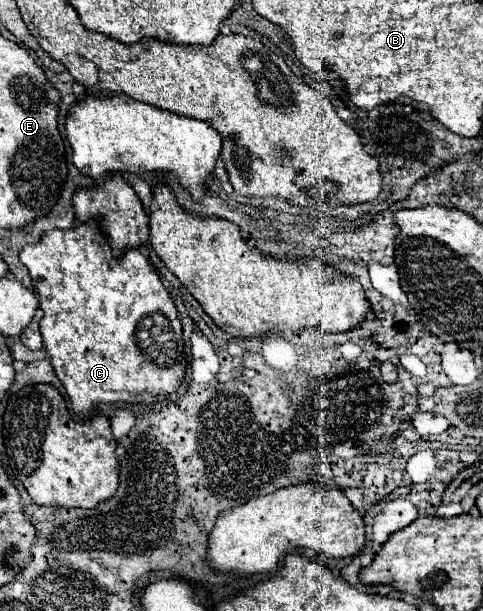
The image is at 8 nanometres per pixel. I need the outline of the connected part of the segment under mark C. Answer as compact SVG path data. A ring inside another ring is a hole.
M76 220L70 230L52 230L38 244L24 246L20 252L44 312L40 322L44 348L52 356L54 372L72 400L74 414L84 420L94 414L98 404L136 404L140 394L150 394L152 398L174 394L188 370L182 324L156 270L140 250L126 250L120 260L110 256L104 248L104 236L94 222L82 224Z

